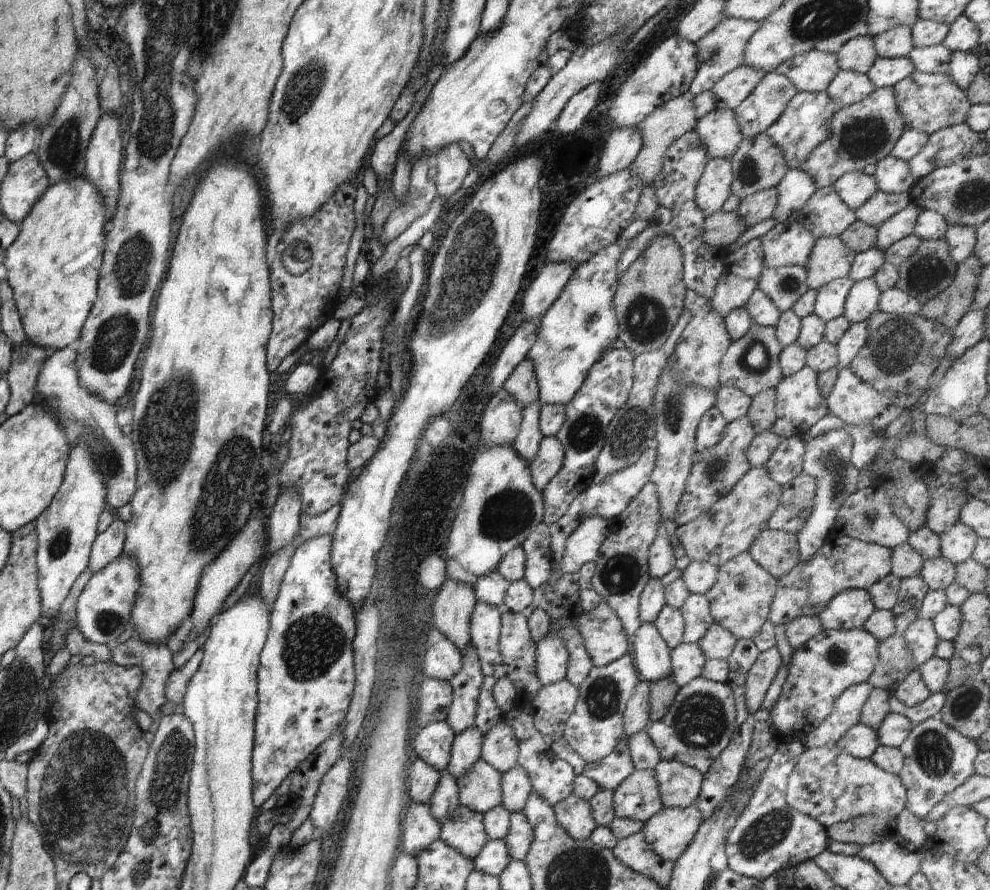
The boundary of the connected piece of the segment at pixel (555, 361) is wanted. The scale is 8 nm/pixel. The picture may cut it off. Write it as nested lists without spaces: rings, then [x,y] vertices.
[[[612,243],[580,263],[560,296],[541,316],[536,342],[527,358],[533,364],[538,385],[539,402],[565,405],[582,386],[590,367],[608,347],[619,345],[619,324],[613,305],[618,279],[616,264],[624,245]]]

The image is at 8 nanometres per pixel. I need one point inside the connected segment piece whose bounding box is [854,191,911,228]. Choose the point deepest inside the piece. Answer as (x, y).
(880, 206)

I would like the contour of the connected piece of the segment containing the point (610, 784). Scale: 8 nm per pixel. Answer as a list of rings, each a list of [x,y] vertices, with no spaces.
[[[626,739],[608,756],[593,763],[585,763],[583,775],[598,784],[600,790],[614,791],[620,783],[635,771]]]

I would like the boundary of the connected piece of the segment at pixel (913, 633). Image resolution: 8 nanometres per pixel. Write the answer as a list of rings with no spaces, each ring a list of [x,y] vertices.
[[[918,618],[906,628],[902,637],[906,639],[917,666],[935,655],[940,640],[932,621]]]

